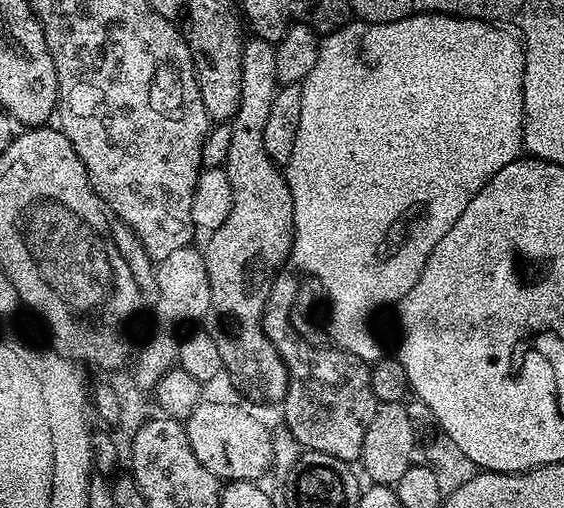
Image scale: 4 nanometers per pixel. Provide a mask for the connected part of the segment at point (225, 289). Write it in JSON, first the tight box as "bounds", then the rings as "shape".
{"bounds":[202,38,292,402],"shape":[[[248,38],[244,41],[244,49],[242,50],[242,94],[240,95],[240,105],[238,110],[233,114],[230,127],[232,129],[228,132],[228,157],[222,161],[222,167],[229,176],[230,186],[233,188],[233,206],[230,209],[229,217],[222,226],[211,233],[207,238],[208,249],[203,249],[202,255],[204,258],[204,265],[208,271],[210,278],[210,310],[206,317],[207,331],[211,332],[214,342],[218,346],[218,354],[224,363],[223,371],[229,372],[230,375],[236,379],[236,384],[248,396],[253,396],[256,400],[276,400],[276,402],[283,401],[286,390],[288,389],[288,371],[282,362],[282,358],[278,354],[278,350],[268,340],[268,336],[264,333],[264,325],[262,323],[264,318],[264,306],[268,301],[268,296],[272,292],[272,286],[277,276],[281,275],[280,268],[285,263],[289,263],[292,255],[292,195],[290,194],[290,186],[285,180],[283,171],[278,167],[273,160],[266,154],[266,146],[262,146],[262,126],[266,126],[266,118],[270,115],[270,102],[274,102],[274,94],[278,87],[276,79],[276,67],[274,66],[274,58],[276,57],[276,49],[273,41],[262,40],[259,38]]]}

